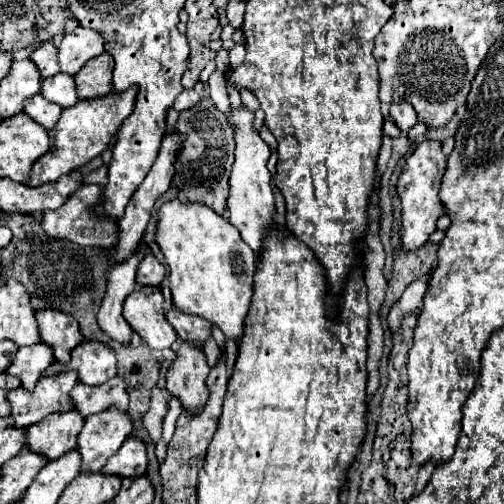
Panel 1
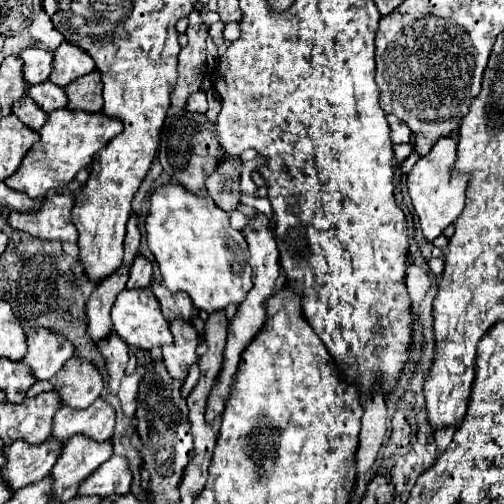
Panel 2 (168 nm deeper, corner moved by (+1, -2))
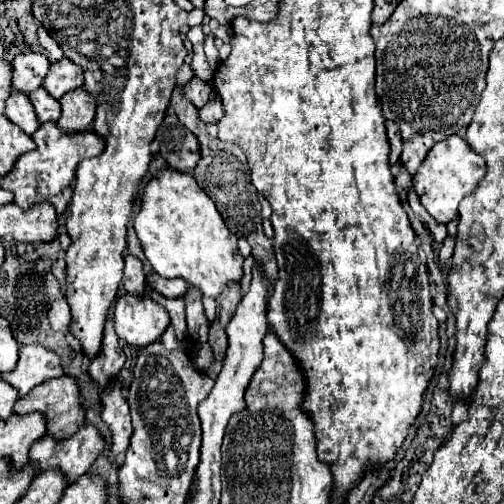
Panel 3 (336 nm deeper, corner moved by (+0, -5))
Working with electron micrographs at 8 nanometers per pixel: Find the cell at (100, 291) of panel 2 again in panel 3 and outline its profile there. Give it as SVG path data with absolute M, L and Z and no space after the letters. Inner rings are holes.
M108 314L106 324L104 324L104 342L102 342L100 354L88 366L88 372L100 384L100 390L104 390L108 382L120 374L124 360L126 360L124 350L118 346L118 336L114 332L112 316Z

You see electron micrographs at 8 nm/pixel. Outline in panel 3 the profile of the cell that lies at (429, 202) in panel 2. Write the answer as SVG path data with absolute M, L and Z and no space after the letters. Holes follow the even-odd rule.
M450 136L432 146L426 160L412 176L412 184L420 196L420 202L426 208L426 212L438 224L448 224L458 216L460 200L466 198L468 194L472 194L472 190L476 190L476 186L480 184L484 174L486 174L484 158L476 156L470 150L470 146L466 144L466 140L462 140L460 136Z

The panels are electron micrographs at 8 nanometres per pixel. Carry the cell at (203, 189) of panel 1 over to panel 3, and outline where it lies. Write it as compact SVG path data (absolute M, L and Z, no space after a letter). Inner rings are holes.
M172 112L166 114L164 122L158 126L158 132L160 154L168 166L184 174L194 174L196 162L200 160L198 138L186 130L186 126L180 126L180 120Z

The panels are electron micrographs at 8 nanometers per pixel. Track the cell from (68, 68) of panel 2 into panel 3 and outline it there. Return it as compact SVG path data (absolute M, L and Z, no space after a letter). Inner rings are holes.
M62 58L50 66L48 76L44 78L42 88L46 88L54 98L62 98L66 92L84 86L84 76L80 66L76 66L70 58Z

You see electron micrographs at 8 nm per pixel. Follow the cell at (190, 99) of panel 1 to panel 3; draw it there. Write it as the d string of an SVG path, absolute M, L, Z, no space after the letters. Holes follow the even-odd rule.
M210 96L210 100L198 110L198 114L200 114L200 120L206 122L206 124L208 122L218 122L222 118L222 114L224 114L220 98L218 96Z

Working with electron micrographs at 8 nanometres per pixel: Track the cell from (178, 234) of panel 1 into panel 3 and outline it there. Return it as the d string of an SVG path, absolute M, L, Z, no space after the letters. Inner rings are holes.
M160 170L146 184L142 194L142 210L134 218L134 230L156 274L160 274L162 278L184 278L190 286L198 288L202 296L218 298L224 288L230 286L230 282L240 282L244 276L244 256L238 250L238 236L234 236L226 228L214 202L204 194L204 190L200 190L196 180L188 174L176 170Z

